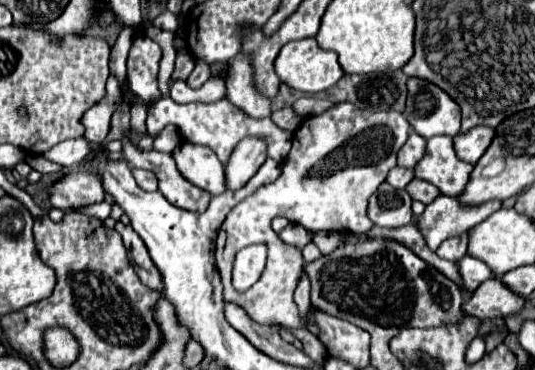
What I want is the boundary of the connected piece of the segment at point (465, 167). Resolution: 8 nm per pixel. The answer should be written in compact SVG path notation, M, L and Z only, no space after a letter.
M431 137L427 155L417 163L415 175L433 183L443 195L461 195L473 171L471 163L463 163L453 149L453 137Z

